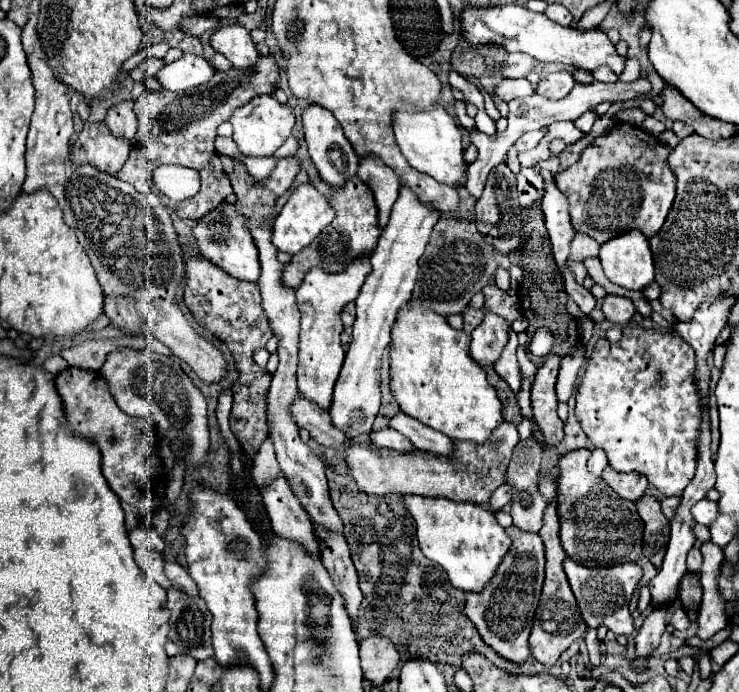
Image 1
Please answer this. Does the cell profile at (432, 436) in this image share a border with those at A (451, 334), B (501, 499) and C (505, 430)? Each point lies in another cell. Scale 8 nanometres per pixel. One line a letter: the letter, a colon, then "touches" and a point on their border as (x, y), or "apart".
A: touches (428, 426)
B: apart
C: touches (437, 454)

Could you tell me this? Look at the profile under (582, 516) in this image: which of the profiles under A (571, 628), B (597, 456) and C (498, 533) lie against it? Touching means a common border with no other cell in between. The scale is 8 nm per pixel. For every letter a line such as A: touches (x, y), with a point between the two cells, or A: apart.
A: touches (559, 528)
B: touches (588, 469)
C: apart

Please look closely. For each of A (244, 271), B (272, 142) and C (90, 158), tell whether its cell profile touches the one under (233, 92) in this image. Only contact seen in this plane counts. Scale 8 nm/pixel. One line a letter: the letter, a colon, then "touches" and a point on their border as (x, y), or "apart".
A: touches (210, 209)
B: touches (247, 102)
C: touches (126, 161)

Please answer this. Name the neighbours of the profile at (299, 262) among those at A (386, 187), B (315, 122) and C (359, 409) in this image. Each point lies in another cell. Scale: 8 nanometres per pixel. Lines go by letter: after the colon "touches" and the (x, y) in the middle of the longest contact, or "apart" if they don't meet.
A: touches (374, 199)
B: touches (323, 180)
C: touches (376, 243)

